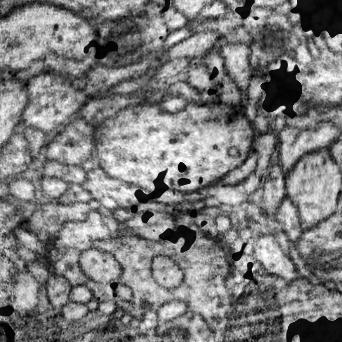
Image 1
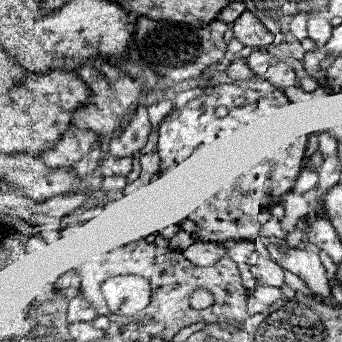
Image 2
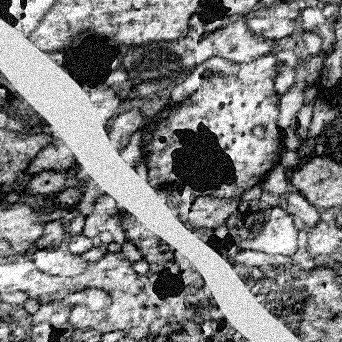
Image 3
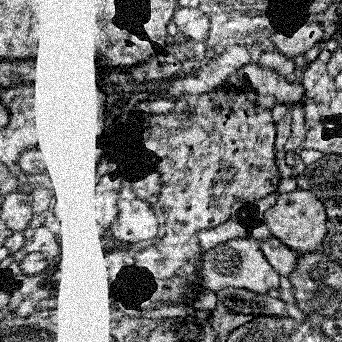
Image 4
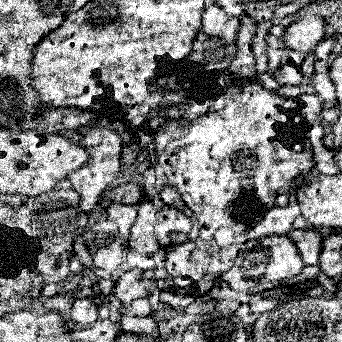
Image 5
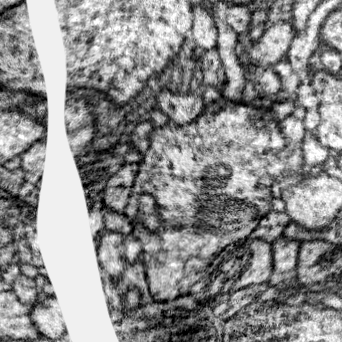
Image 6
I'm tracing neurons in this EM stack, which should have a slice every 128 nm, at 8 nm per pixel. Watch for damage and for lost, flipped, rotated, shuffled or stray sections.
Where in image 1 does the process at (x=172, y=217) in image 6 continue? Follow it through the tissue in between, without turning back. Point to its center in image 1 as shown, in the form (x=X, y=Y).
(x=160, y=153)

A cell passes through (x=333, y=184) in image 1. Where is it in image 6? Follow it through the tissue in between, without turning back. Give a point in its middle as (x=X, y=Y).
(x=313, y=204)

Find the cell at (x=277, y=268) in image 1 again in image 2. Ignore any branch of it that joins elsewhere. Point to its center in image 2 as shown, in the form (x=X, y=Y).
(x=307, y=266)

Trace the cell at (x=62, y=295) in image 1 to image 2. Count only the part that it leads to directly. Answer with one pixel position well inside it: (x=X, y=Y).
(x=80, y=312)

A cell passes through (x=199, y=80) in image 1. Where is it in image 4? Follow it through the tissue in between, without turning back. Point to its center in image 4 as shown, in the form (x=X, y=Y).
(x=282, y=115)

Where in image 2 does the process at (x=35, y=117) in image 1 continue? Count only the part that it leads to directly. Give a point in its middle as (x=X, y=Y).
(x=111, y=92)

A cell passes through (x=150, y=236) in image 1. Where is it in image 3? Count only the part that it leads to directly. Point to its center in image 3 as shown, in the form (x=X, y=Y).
(x=205, y=213)

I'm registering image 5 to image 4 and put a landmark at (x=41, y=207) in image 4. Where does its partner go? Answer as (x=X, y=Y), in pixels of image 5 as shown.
(x=112, y=241)

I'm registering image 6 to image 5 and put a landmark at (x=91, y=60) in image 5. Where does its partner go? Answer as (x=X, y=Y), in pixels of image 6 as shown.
(x=77, y=21)

